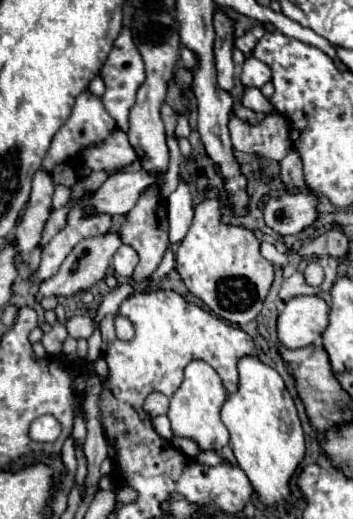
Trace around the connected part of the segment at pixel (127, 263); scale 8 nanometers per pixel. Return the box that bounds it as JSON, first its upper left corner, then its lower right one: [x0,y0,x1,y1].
[113,244,139,278]

